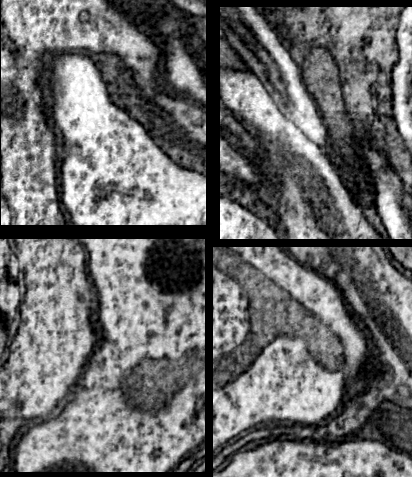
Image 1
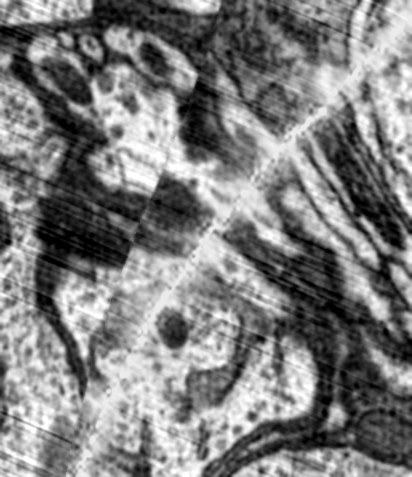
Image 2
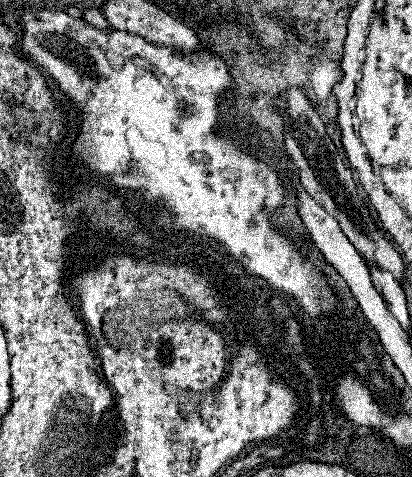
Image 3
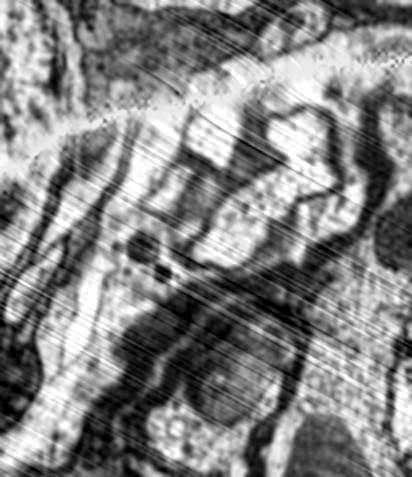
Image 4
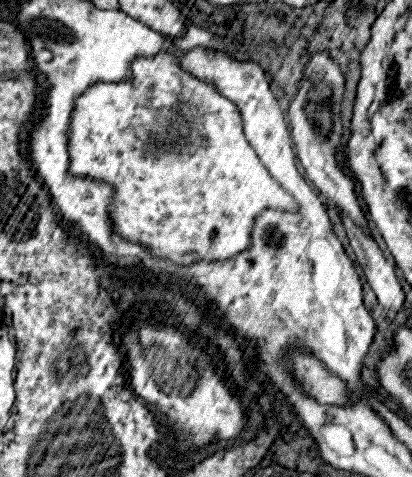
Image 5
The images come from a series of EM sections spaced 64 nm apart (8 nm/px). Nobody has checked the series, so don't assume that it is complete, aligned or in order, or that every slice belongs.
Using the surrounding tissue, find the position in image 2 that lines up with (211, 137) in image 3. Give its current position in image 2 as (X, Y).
(208, 134)

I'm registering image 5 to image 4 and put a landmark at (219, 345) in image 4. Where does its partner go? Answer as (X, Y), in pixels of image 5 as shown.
(190, 328)

